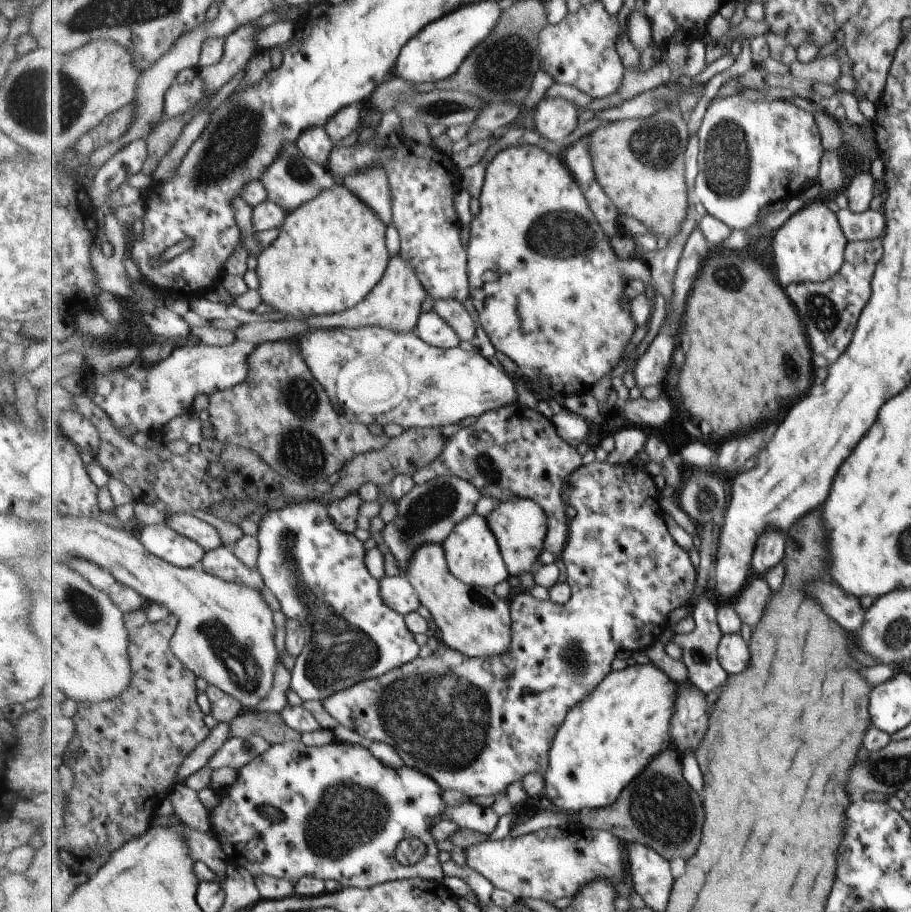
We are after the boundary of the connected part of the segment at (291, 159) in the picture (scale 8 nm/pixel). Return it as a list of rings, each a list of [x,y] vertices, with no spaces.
[[[292,143],[287,144],[281,150],[276,162],[269,166],[267,172],[261,176],[260,181],[263,182],[263,186],[267,189],[268,200],[276,202],[290,213],[318,198],[325,189],[337,187],[337,180],[333,176],[327,166],[323,167],[313,163],[303,155],[297,144]]]

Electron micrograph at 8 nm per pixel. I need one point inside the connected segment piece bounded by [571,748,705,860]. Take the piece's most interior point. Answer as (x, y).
(659, 809)

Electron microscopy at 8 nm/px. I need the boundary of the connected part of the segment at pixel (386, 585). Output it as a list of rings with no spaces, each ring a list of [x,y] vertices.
[[[387,575],[380,580],[380,590],[381,599],[403,617],[418,611],[422,605],[420,596],[405,575],[395,577]]]

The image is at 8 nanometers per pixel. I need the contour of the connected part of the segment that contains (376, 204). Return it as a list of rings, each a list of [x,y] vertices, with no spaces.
[[[370,167],[367,171],[347,176],[343,184],[352,194],[359,195],[386,226],[392,224],[392,193],[389,178],[383,168]]]

